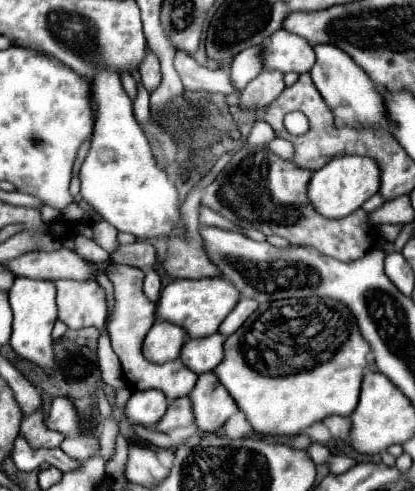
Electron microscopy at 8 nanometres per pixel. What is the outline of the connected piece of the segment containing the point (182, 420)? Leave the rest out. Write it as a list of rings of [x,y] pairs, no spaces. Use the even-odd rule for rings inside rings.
[[[178,398],[174,402],[170,402],[166,414],[162,416],[162,420],[156,424],[156,430],[158,432],[170,432],[174,428],[180,428],[180,426],[190,426],[194,422],[194,414],[192,414],[192,408],[190,408],[190,398]]]

